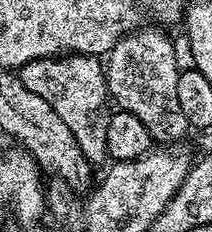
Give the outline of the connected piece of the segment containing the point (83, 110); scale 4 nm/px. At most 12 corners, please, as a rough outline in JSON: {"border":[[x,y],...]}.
{"border":[[96,57],[23,65],[91,166],[108,157],[106,70]]}

